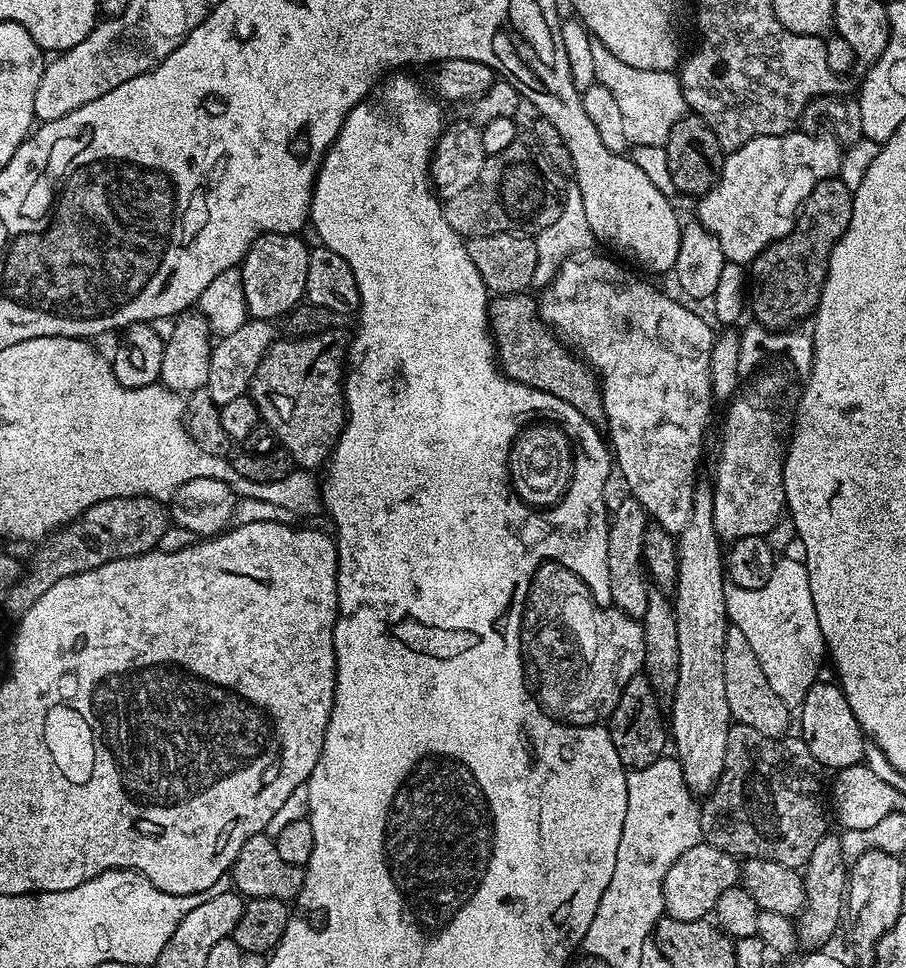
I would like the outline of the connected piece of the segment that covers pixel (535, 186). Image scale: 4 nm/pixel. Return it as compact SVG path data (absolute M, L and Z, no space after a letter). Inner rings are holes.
M517 138L502 154L487 157L478 178L454 198L443 201L444 217L461 238L487 236L489 232L519 232L535 234L542 231L560 213L561 197L548 185L536 165L533 149Z

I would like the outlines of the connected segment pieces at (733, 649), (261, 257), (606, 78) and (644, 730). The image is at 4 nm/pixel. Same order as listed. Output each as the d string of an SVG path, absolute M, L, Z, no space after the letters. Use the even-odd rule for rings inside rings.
M729 627L724 647L724 665L726 666L726 702L730 706L733 721L754 726L758 734L783 737L789 731L789 705L784 704L782 698L778 698L778 694L774 694L774 689L766 679L766 673L762 671L762 665L758 663L758 657L754 655L750 642L746 642L746 638L742 635L742 630Z
M267 232L262 234L250 246L250 250L244 256L239 265L242 274L242 290L246 290L246 306L248 315L253 320L279 321L288 315L297 304L305 299L306 290L306 266L308 265L309 245L300 241L296 234L274 234Z
M593 43L594 70L596 79L618 102L618 110L622 110L622 127L626 130L629 145L642 146L665 145L668 143L670 130L674 130L674 122L686 115L684 95L680 83L672 72L654 72L652 70L634 70L634 66L626 66L606 50L606 46Z
M643 674L635 676L622 690L618 706L614 706L606 727L614 742L614 750L618 750L618 758L624 763L625 769L645 768L665 755L670 736L666 731L665 713L664 716L660 713L660 704L661 697L657 696L648 677Z

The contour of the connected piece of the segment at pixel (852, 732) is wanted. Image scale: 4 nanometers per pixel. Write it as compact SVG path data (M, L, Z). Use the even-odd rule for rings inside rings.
M816 681L807 691L798 712L800 712L800 729L798 729L800 737L823 769L839 770L863 763L868 745L866 737L837 683Z

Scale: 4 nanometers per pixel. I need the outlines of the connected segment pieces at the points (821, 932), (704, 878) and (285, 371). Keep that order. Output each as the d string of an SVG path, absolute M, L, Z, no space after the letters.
M832 834L824 835L824 837L822 837L822 839L818 842L818 846L814 846L814 854L810 854L810 858L808 859L807 864L805 864L802 869L802 875L804 877L804 908L802 911L800 911L800 915L798 919L795 921L795 926L796 926L797 941L799 941L799 943L803 945L803 947L805 944L806 946L805 949L816 950L816 949L819 949L821 946L827 945L824 943L826 943L827 940L830 939L831 936L835 934L836 927L839 926L840 920L842 924L842 917L845 915L845 912L846 912L846 893L848 890L849 872L850 872L850 864L849 864L849 861L846 859L846 853L844 851L844 846L843 846L841 837L839 835L832 836Z
M702 842L686 850L686 854L679 856L674 866L670 866L662 886L665 913L679 920L705 919L715 909L718 898L722 898L726 890L737 887L739 879L737 857Z
M344 331L334 336L334 340L324 338L322 352L312 366L316 342L318 334L277 339L268 348L262 362L258 362L258 370L254 370L250 387L252 402L263 427L275 434L279 447L288 453L293 465L300 470L323 469L327 465L340 431L344 429L346 415L342 385L349 333Z

